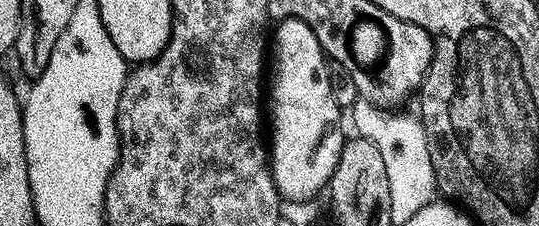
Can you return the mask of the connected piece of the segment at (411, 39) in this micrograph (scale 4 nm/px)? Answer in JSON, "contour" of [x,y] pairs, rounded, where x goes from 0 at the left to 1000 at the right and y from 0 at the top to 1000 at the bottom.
{"contour":[[[742,80],[716,84],[712,128],[720,204],[727,212],[720,279],[649,279],[638,199],[638,150],[616,155],[616,93],[594,119],[581,119],[579,137],[586,150],[586,173],[607,257],[640,301],[653,358],[659,358],[670,442],[683,447],[696,473],[735,482],[748,469],[742,460],[763,420],[766,394],[770,407],[790,345],[800,252],[805,243],[805,190],[800,181],[800,155],[783,115],[772,115],[770,102],[751,97]]]}

